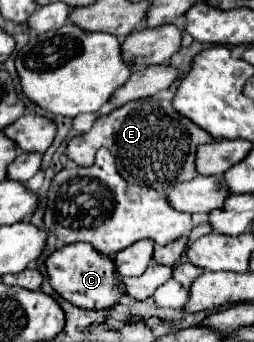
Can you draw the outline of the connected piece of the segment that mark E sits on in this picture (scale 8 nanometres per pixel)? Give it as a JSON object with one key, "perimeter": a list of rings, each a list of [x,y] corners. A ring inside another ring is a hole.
{"perimeter":[[[142,98],[96,118],[94,126],[86,134],[74,136],[68,142],[66,154],[78,166],[92,166],[96,150],[104,146],[114,154],[118,172],[120,176],[124,176],[124,180],[166,192],[166,188],[170,188],[174,182],[186,182],[196,176],[196,148],[212,140],[214,138],[208,132],[204,132],[190,120],[176,116],[168,100]]]}

